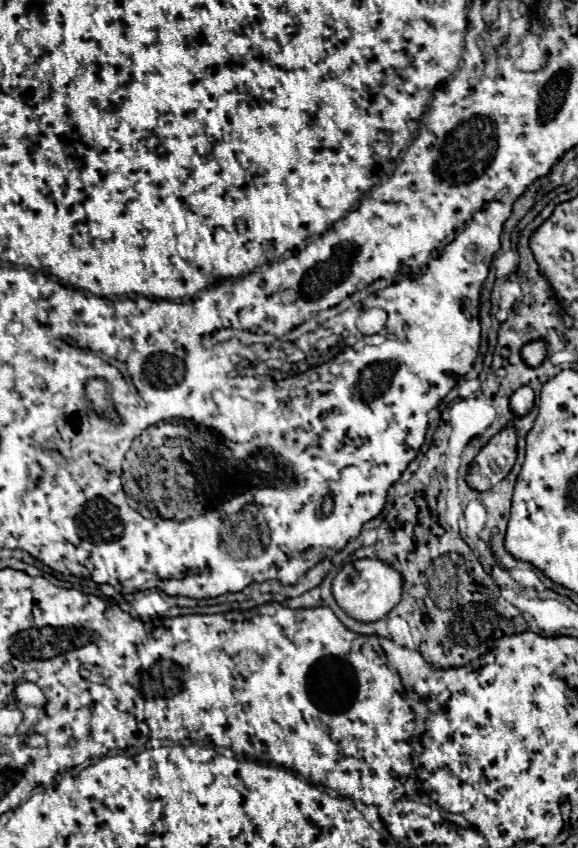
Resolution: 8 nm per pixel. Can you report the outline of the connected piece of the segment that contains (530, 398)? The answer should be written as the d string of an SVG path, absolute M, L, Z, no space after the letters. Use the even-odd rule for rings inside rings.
M520 387L518 391L512 393L510 397L510 409L516 417L524 417L530 413L530 409L534 407L534 393L530 387Z

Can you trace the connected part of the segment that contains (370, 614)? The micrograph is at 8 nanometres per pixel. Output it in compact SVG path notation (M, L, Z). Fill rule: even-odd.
M360 559L346 563L332 581L332 595L340 609L360 623L372 623L386 617L400 601L402 575L380 559Z

